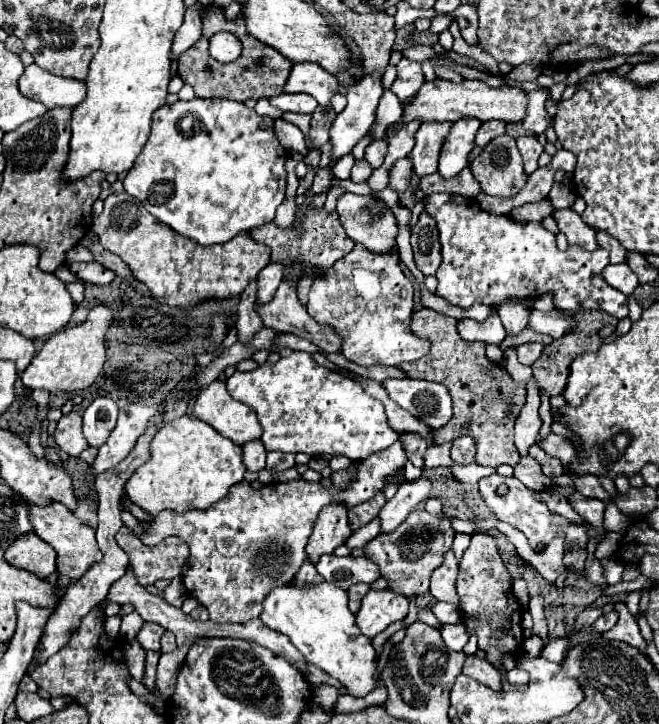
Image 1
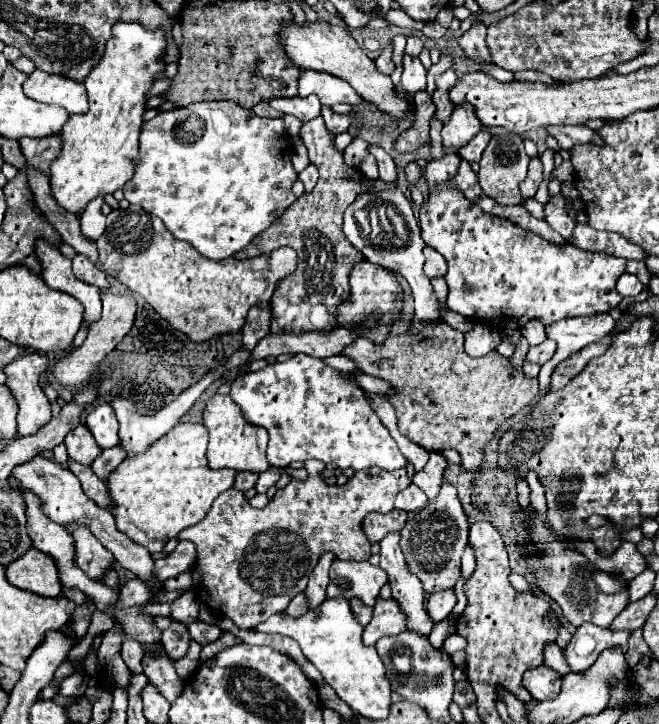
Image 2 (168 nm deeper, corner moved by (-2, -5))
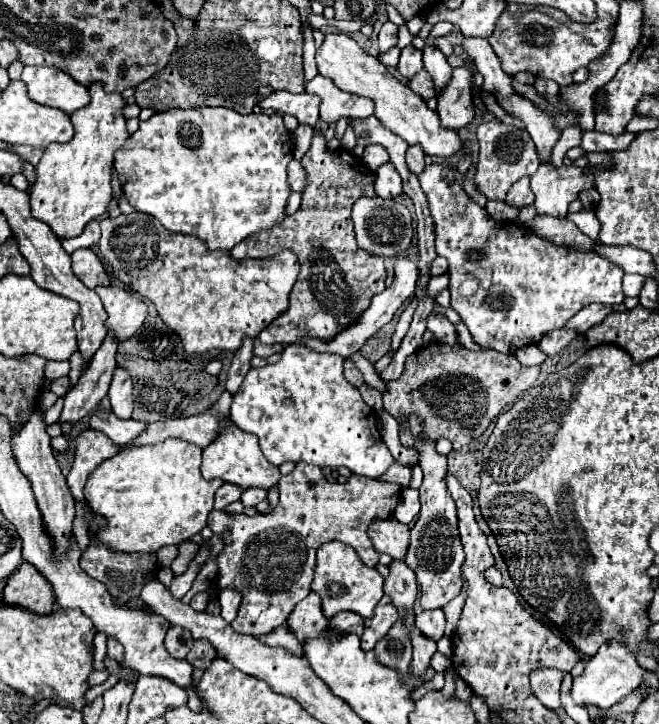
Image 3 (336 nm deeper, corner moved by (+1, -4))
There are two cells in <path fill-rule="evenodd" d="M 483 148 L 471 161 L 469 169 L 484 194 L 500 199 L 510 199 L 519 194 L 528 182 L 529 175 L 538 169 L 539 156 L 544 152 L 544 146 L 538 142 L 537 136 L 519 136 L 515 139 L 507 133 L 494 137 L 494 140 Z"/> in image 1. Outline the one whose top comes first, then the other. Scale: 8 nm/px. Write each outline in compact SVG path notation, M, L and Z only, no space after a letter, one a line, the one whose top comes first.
M507 133L494 137L471 164L469 169L484 194L510 199L519 194L528 182L517 139Z
M519 136L517 147L520 150L526 174L532 175L538 169L539 156L544 152L544 146L538 142L537 136Z

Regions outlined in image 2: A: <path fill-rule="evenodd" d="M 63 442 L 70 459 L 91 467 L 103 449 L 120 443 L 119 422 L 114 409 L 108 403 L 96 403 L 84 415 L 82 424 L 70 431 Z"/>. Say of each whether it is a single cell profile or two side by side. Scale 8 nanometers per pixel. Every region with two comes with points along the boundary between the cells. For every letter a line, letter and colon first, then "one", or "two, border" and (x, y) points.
A: two, border (83, 421), (95, 442), (102, 449)

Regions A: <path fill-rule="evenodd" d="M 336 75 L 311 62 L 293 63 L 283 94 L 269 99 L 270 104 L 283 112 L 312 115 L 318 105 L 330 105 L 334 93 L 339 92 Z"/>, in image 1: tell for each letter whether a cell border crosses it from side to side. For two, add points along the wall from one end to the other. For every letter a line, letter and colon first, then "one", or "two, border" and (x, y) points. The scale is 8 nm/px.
A: two, border (283, 93), (309, 93), (318, 104)

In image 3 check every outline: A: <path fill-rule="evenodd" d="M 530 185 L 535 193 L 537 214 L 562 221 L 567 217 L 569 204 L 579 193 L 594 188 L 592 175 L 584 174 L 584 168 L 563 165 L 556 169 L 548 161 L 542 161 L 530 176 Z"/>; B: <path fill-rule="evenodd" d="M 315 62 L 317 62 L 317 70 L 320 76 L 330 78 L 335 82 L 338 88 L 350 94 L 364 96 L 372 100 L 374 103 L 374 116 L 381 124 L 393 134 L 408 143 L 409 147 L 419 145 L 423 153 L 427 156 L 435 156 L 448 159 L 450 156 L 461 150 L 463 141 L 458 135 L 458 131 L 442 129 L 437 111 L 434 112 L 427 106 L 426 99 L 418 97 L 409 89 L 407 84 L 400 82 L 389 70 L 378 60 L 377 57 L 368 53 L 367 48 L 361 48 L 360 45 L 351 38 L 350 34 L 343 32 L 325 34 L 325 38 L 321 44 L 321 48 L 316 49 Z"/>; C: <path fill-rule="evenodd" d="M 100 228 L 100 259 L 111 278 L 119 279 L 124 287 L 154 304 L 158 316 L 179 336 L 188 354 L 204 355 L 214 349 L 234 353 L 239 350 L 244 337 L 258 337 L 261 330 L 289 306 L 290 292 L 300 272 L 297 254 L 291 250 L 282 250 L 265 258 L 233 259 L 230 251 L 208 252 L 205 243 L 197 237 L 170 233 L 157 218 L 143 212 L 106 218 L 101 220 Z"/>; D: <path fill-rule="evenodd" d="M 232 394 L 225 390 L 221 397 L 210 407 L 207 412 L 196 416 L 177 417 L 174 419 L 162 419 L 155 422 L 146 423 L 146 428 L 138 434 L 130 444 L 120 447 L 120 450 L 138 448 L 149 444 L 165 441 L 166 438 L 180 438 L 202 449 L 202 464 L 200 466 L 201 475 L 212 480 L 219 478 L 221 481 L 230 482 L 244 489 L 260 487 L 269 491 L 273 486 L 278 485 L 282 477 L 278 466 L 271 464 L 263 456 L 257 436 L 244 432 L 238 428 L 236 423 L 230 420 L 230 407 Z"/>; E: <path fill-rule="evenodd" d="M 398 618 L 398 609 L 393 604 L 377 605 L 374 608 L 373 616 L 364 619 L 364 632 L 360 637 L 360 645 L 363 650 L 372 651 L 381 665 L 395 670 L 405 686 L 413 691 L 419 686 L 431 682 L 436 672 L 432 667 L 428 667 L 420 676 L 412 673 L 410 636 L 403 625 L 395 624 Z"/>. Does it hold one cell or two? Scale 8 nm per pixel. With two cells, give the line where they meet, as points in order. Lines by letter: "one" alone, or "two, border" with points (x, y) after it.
A: one
B: one
C: one
D: two, border (229, 419), (224, 418), (219, 423), (214, 438), (201, 448)
E: two, border (394, 623), (392, 628), (374, 645), (372, 651)

